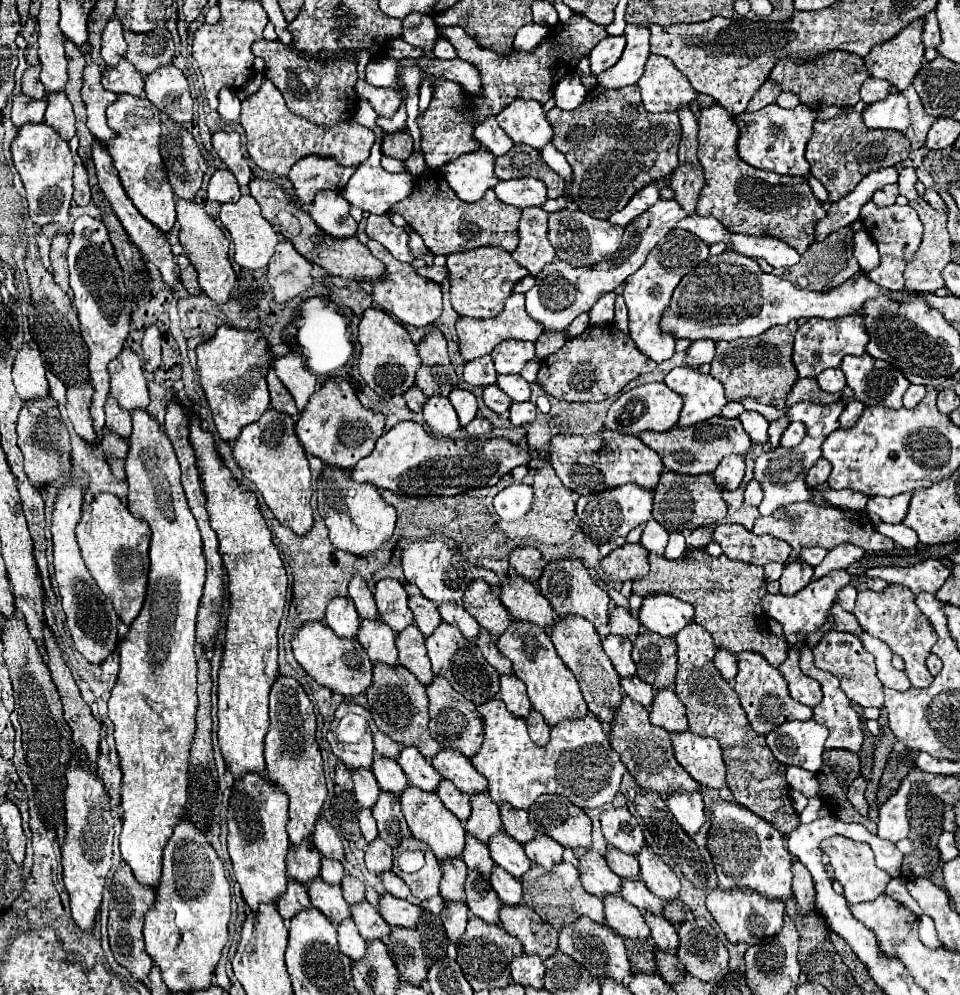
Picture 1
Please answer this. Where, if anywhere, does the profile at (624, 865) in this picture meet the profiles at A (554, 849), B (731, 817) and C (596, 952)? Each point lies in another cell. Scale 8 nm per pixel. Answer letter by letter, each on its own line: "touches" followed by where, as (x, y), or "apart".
A: apart
B: apart
C: apart

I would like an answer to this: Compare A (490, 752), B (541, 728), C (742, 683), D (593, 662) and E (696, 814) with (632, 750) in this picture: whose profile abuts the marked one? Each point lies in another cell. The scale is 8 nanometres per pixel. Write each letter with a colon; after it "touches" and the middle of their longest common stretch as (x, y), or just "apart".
A: touches (616, 751)
B: apart
C: apart
D: touches (614, 711)
E: touches (681, 791)

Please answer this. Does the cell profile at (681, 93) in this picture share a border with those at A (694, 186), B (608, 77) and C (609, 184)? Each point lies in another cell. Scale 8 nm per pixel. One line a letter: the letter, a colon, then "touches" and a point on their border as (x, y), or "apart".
A: touches (682, 105)
B: touches (643, 69)
C: touches (648, 110)

